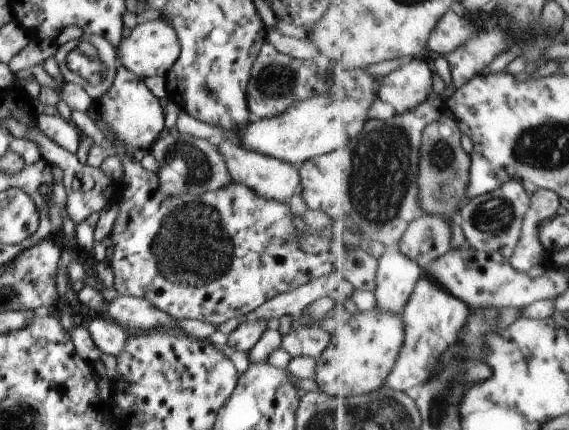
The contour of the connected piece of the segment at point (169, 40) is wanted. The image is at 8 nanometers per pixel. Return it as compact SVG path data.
M159 17L138 24L128 35L128 38L121 41L118 49L118 61L139 78L165 77L169 69L175 64L180 52L181 45L175 29L170 22Z

